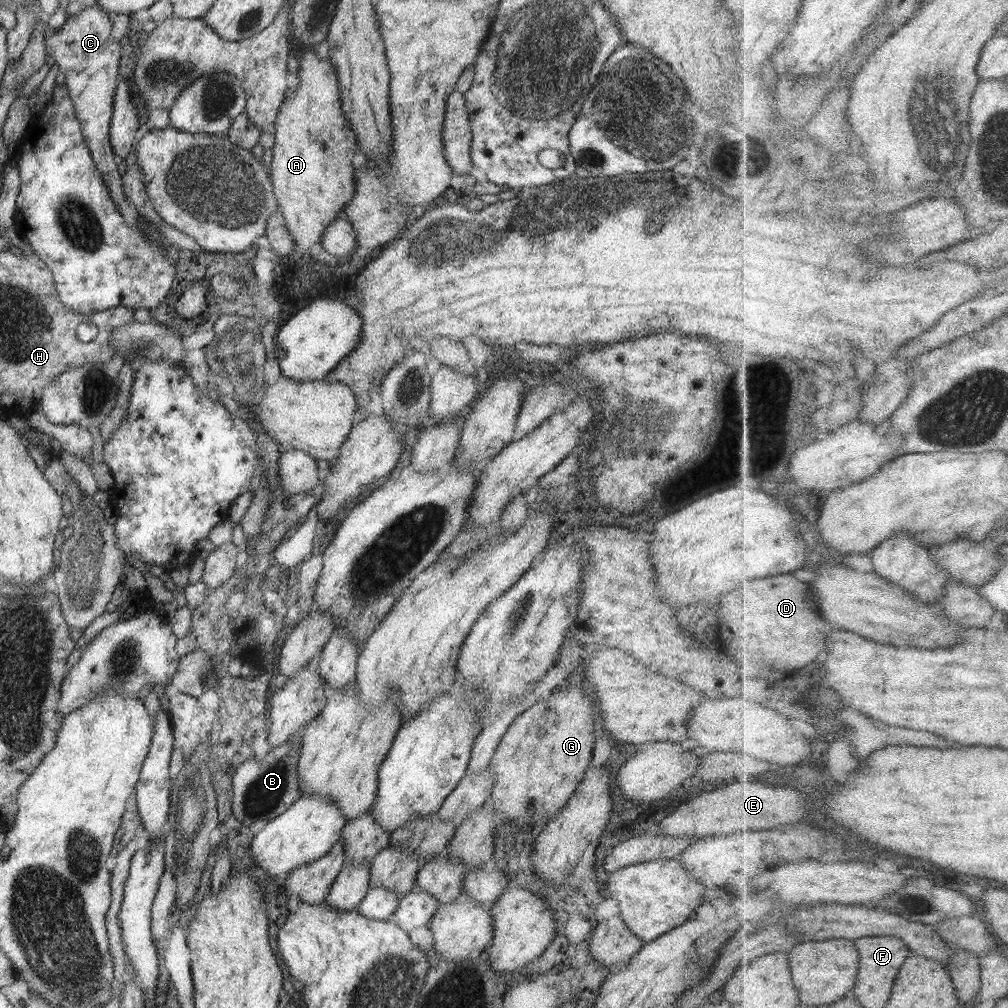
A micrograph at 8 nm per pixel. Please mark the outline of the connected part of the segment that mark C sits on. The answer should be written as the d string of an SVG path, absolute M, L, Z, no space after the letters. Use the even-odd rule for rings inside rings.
M94 2L92 7L80 11L76 17L68 18L60 30L48 25L44 30L44 42L47 54L58 64L58 70L65 76L65 86L68 88L76 119L81 123L82 135L97 169L108 185L110 197L121 213L121 204L126 200L126 195L123 180L114 162L116 158L109 142L109 129L116 85L121 79L118 63L122 58L122 46L119 40L112 37L111 14Z

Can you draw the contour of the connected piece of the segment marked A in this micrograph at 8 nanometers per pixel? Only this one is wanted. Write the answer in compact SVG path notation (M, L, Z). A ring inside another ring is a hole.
M307 48L299 60L299 88L292 100L286 100L280 106L277 120L274 124L276 141L272 152L274 160L271 165L273 191L277 198L278 208L284 216L284 224L288 235L296 245L296 251L302 252L305 258L314 260L310 250L316 244L322 244L325 229L328 229L336 216L343 215L344 206L352 200L355 186L355 170L352 166L356 154L357 139L348 127L345 114L341 108L339 94L340 84L336 76L336 68L332 62L321 58L317 48Z

